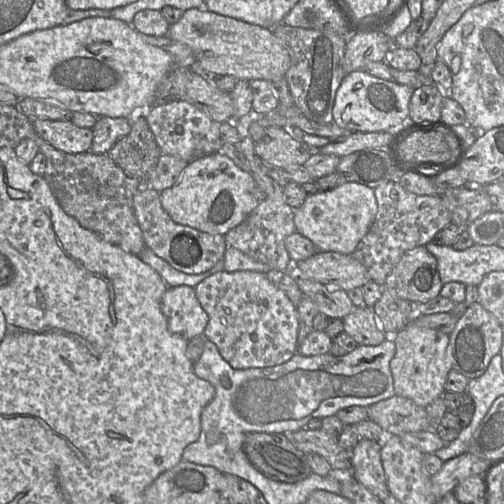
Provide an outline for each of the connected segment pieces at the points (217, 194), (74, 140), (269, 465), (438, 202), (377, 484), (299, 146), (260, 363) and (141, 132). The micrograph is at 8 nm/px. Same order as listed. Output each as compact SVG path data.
M217 152L188 163L177 183L160 193L160 200L163 209L175 223L208 234L225 236L231 229L241 224L259 205L260 202L254 196L256 186L255 180L250 173L240 169L225 154Z
M33 119L36 133L54 148L77 154L88 152L93 141L93 130L81 128L72 121Z
M251 432L246 434L242 450L251 465L270 480L281 483L296 483L312 474L306 453L292 444L290 434Z
M398 181L374 188L378 211L370 230L352 256L364 265L370 279L384 285L400 257L417 246L432 242L435 235L451 223L447 204L440 196L417 195L405 190Z
M360 439L350 452L351 472L379 501L389 495L381 462L381 441Z
M283 127L265 128L255 152L263 162L282 168L299 168L311 157L312 149L303 141L294 139Z
M220 271L216 272L209 277L205 278L196 287L194 287L196 296L209 316L209 322L204 330L204 335L208 340L213 342L221 356L235 369L246 369L246 368L265 368L283 364L291 359L294 354L297 353L298 343L298 328L299 328L299 315L297 310L291 300L287 297L287 295L278 289L275 285L273 285L269 279L267 278L265 273L257 272L257 271L235 271L235 272L227 272Z
M140 116L130 133L118 139L107 155L126 176L137 179L147 188L161 154L147 119Z

